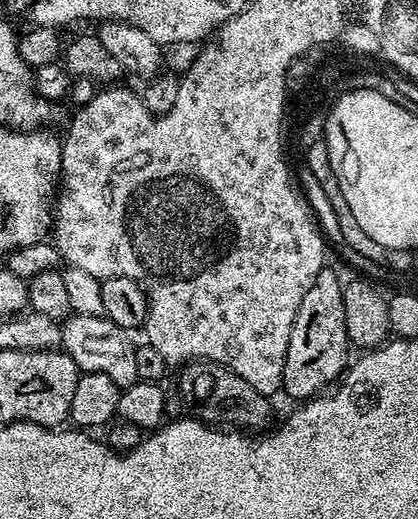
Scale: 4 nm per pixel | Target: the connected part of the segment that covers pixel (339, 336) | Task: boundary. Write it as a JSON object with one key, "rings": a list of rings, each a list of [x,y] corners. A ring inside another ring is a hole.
{"rings":[[[326,267],[321,270],[320,275],[315,279],[315,283],[311,287],[311,291],[307,291],[307,295],[303,295],[303,303],[299,307],[299,315],[295,315],[295,327],[291,327],[291,339],[287,343],[287,359],[283,363],[283,379],[281,380],[281,389],[289,397],[294,397],[294,402],[304,403],[311,397],[324,394],[334,383],[340,382],[347,366],[350,364],[349,349],[351,350],[351,342],[347,335],[347,319],[343,315],[343,281],[337,278],[337,273],[332,267]]]}

